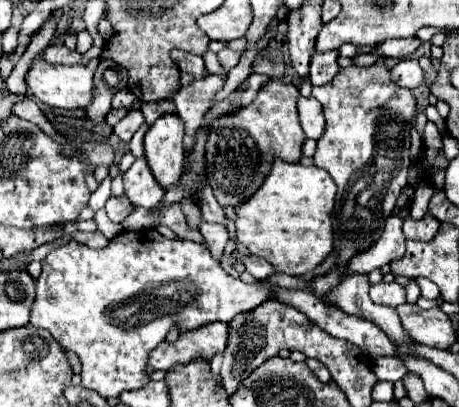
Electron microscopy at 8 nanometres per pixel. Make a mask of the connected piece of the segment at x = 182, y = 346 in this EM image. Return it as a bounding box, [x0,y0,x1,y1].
[150,322,228,370]

